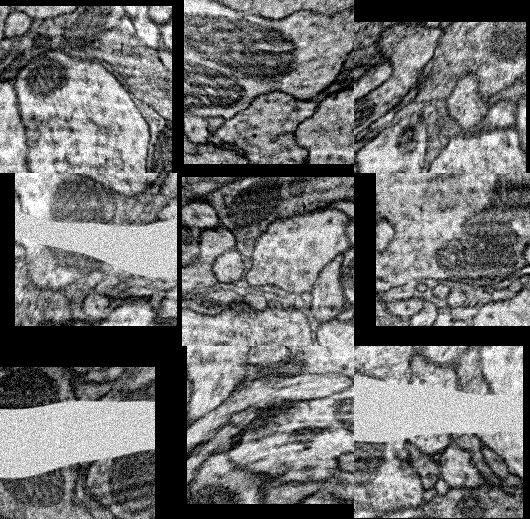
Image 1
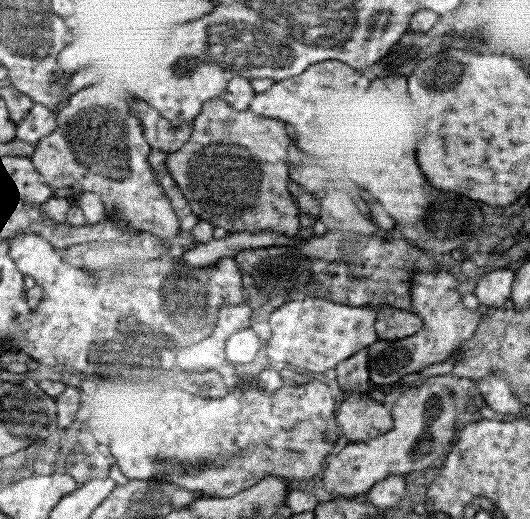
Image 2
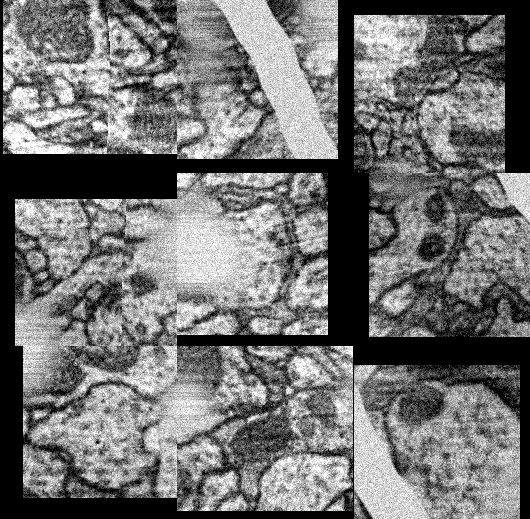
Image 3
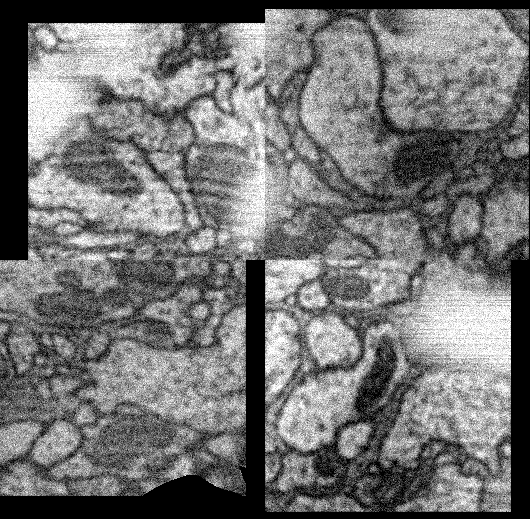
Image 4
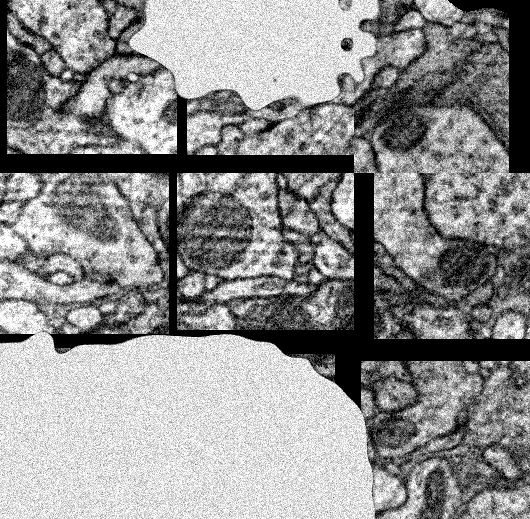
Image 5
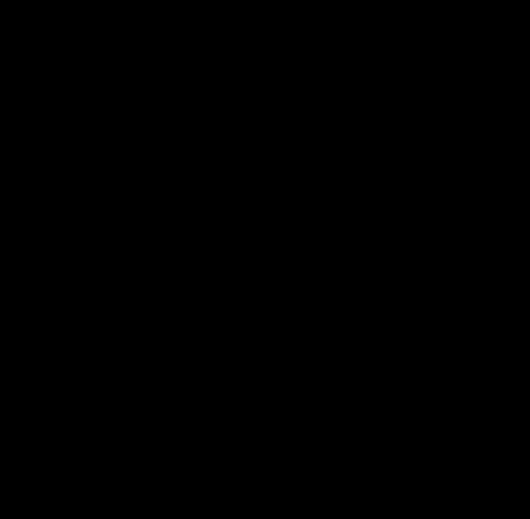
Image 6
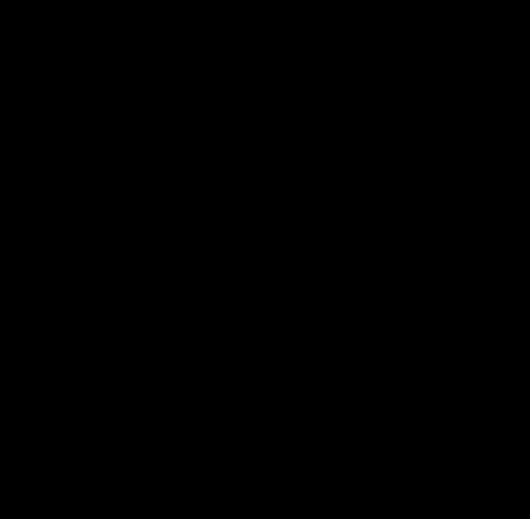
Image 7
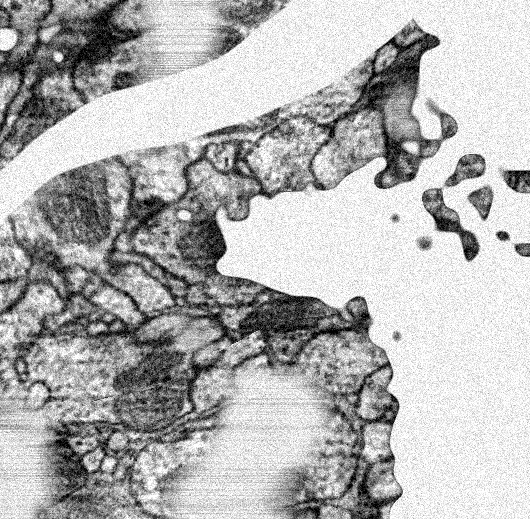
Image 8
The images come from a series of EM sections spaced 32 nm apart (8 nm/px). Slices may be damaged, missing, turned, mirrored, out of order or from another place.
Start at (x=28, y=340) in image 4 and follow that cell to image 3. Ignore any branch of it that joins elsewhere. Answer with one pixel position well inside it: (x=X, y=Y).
(x=381, y=139)

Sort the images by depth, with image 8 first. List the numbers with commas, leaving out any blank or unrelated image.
8, 1, 3, 2, 5, 4

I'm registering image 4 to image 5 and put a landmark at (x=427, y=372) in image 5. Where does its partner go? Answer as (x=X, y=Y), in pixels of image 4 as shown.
(x=395, y=252)

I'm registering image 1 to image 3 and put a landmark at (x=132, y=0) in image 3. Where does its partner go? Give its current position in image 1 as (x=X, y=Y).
(x=94, y=485)

